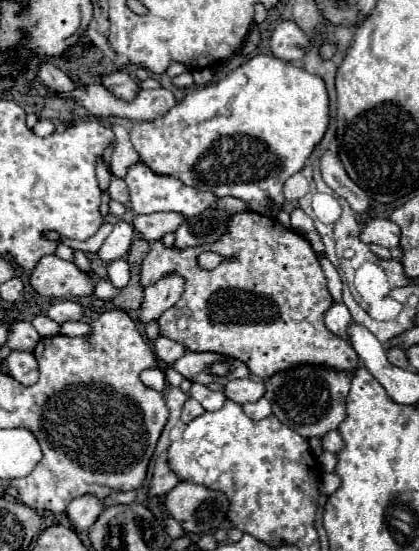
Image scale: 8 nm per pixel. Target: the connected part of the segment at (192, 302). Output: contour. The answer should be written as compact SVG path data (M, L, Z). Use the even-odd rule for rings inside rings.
M259 212L235 214L229 218L221 240L185 248L183 252L177 248L165 248L161 242L153 242L141 266L141 284L149 286L153 280L159 280L169 272L181 272L187 282L181 300L163 312L159 326L163 336L185 344L187 350L221 352L225 356L233 356L243 360L251 374L263 380L265 376L273 376L273 372L281 372L281 368L291 368L293 364L333 364L333 368L345 368L347 372L353 372L353 368L359 366L359 358L353 346L329 332L323 322L325 308L333 304L333 298L327 290L327 282L315 250L303 236L287 230L271 216ZM205 250L223 256L219 268L207 272L197 264L197 256Z

